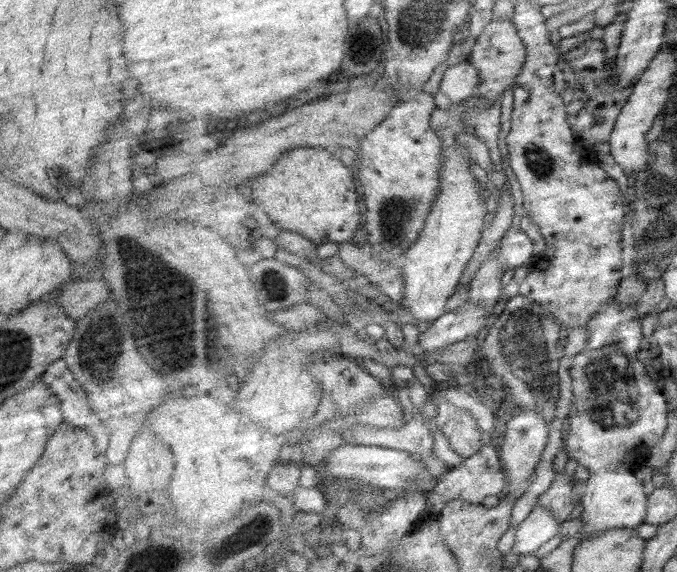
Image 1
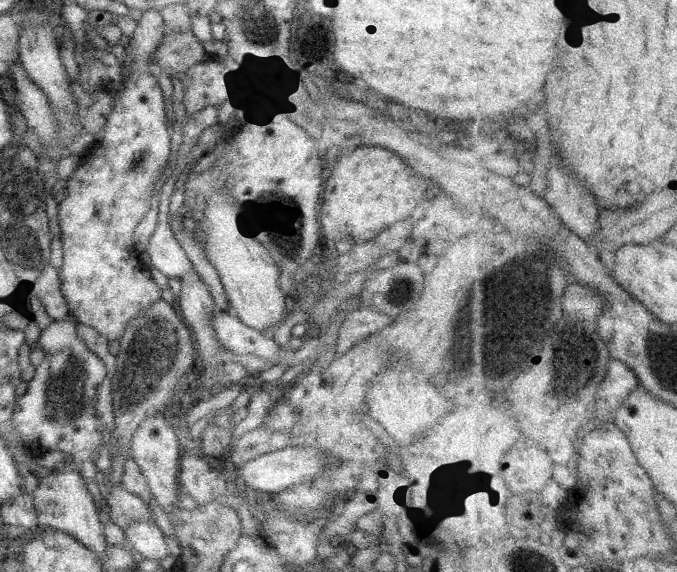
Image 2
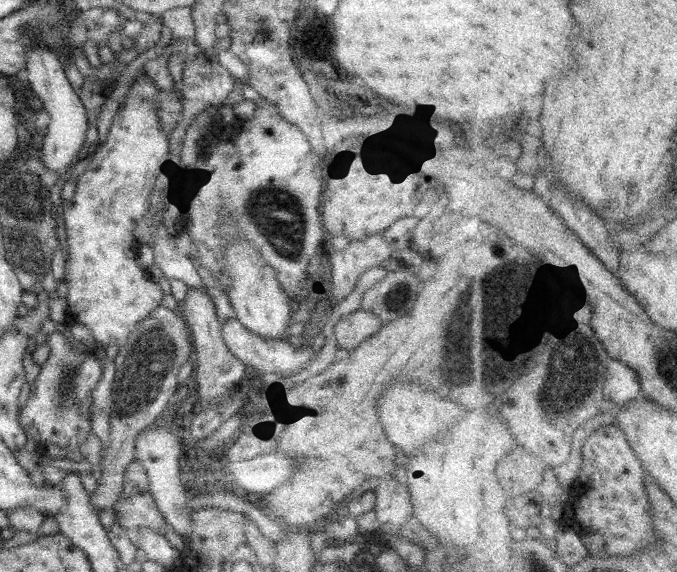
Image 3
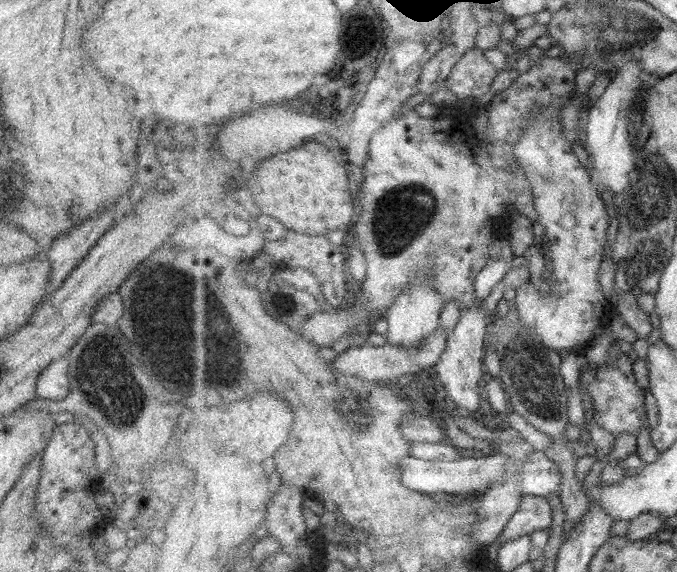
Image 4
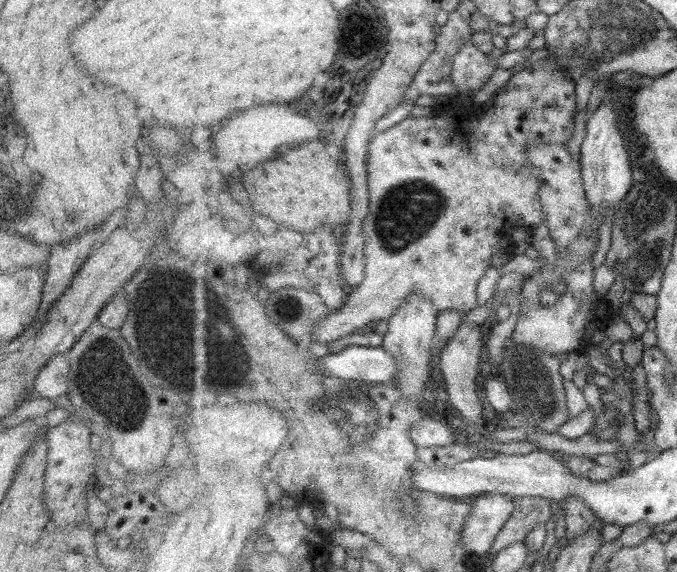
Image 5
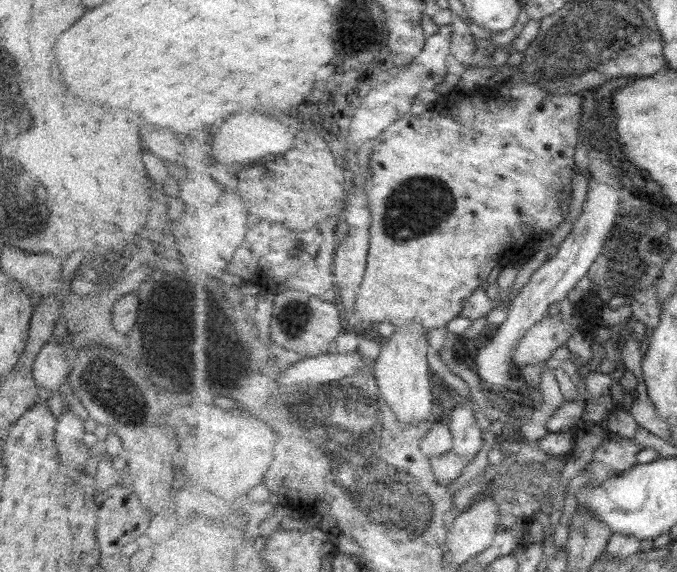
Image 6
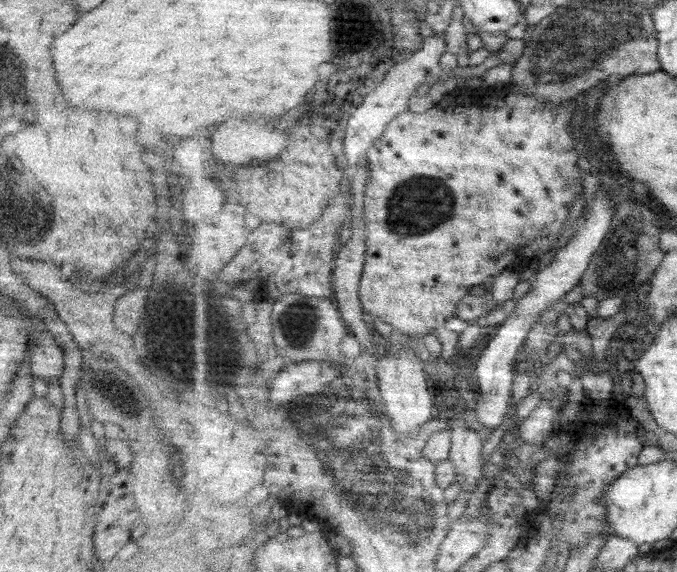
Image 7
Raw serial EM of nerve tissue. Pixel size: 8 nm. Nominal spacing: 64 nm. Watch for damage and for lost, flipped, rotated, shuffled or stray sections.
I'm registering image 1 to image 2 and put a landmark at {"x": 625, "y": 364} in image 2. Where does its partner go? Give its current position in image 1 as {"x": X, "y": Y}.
{"x": 51, "y": 364}

